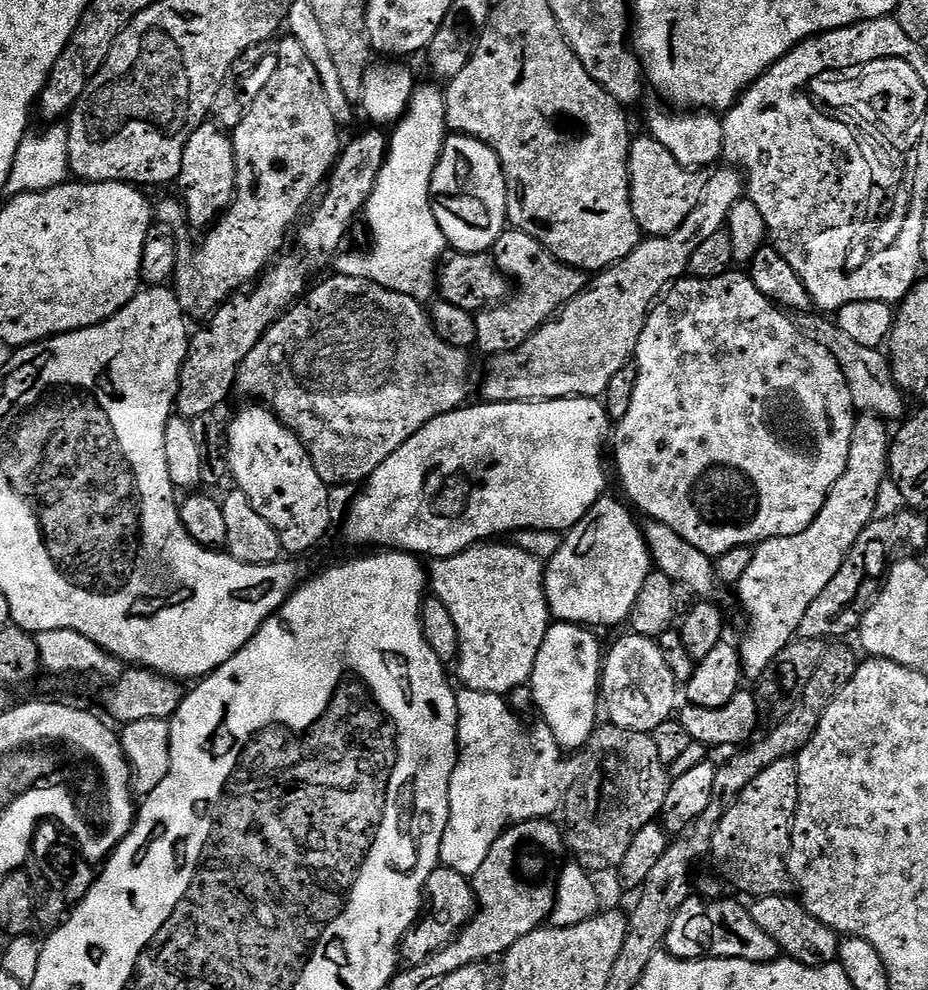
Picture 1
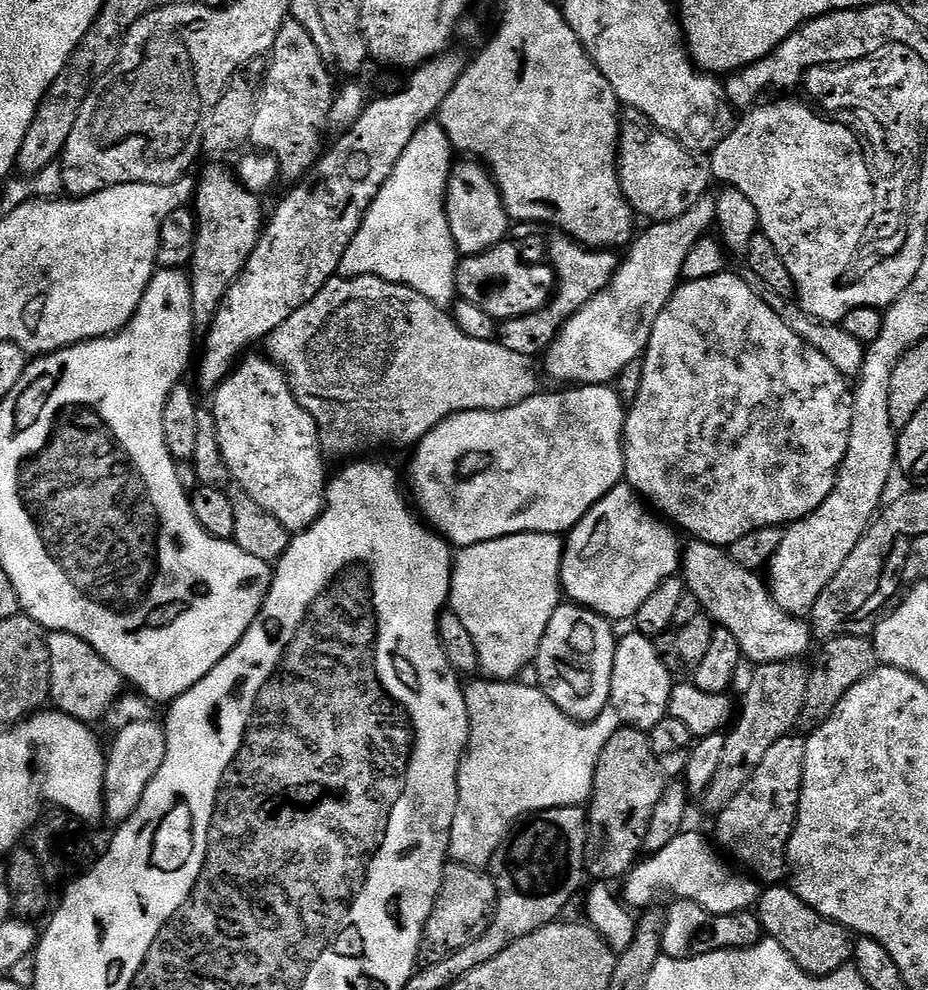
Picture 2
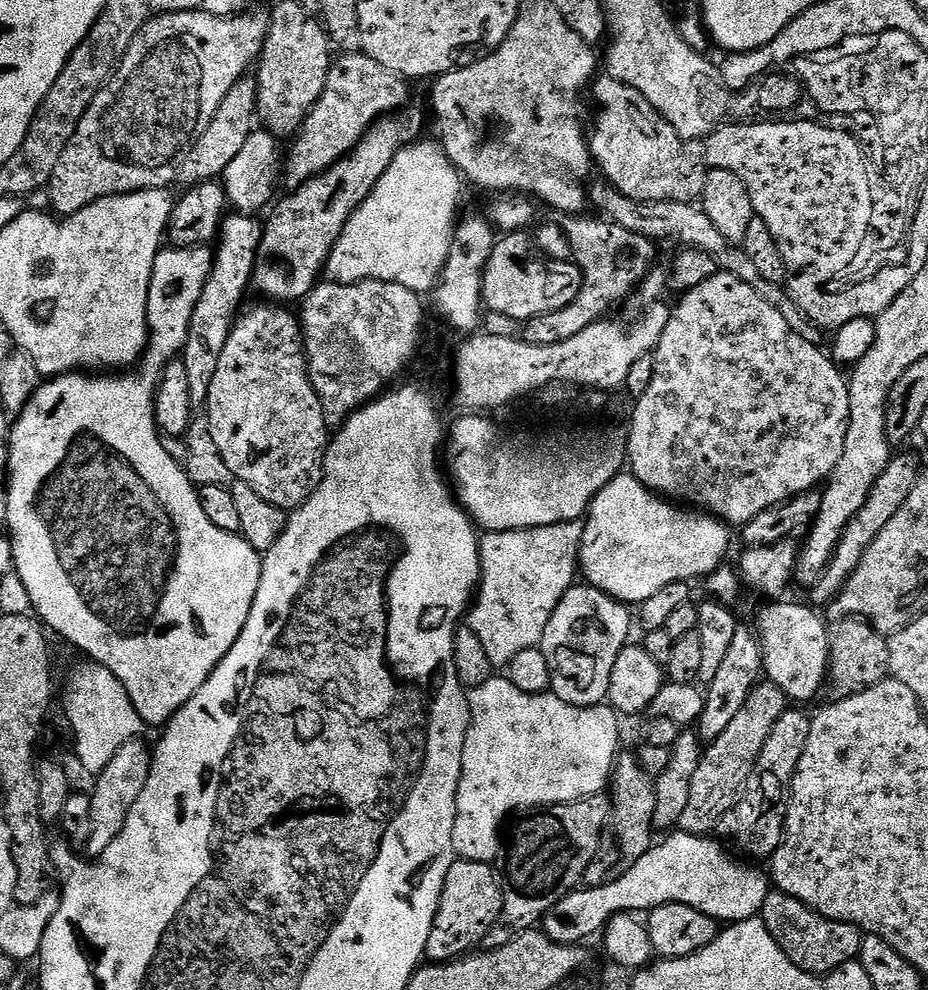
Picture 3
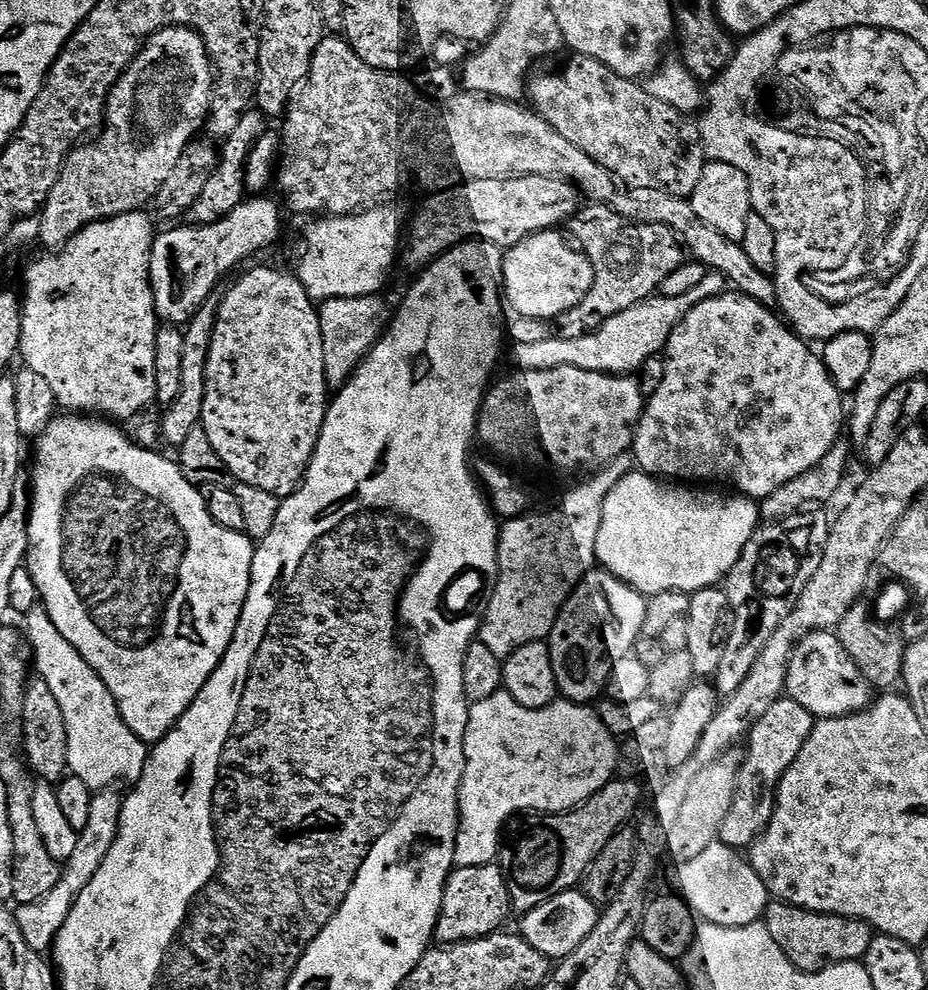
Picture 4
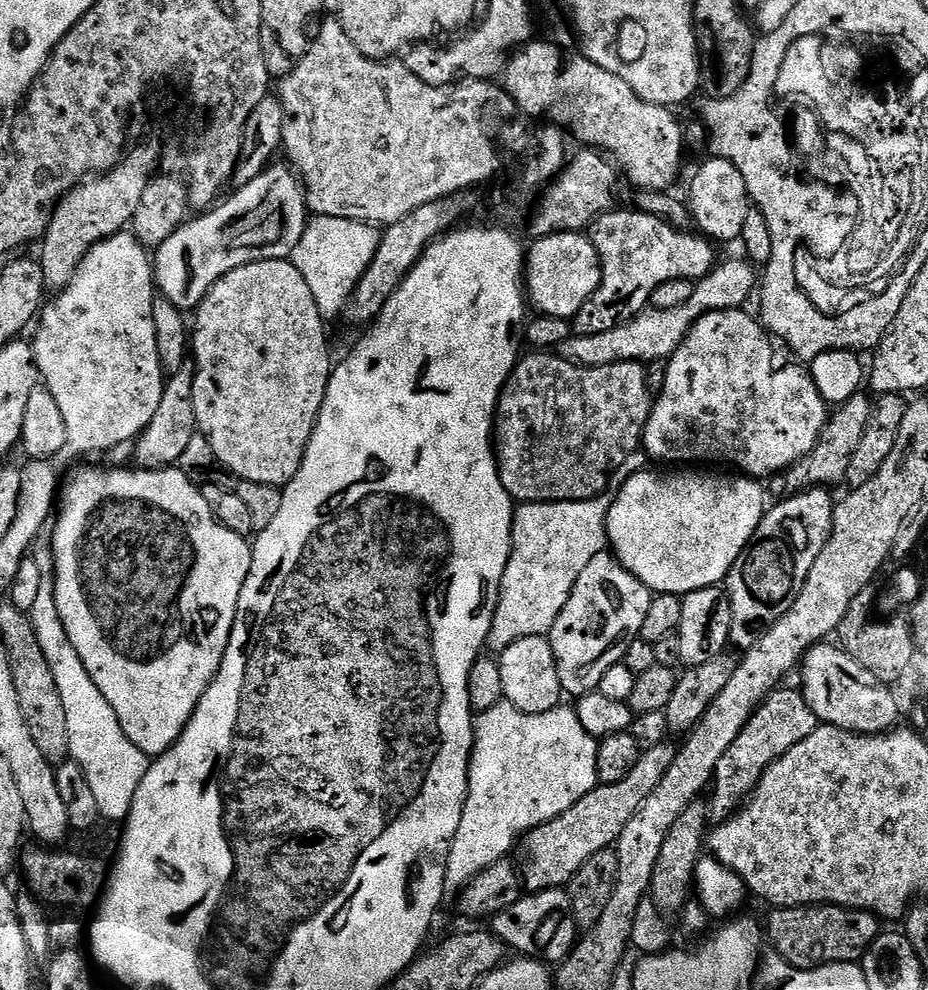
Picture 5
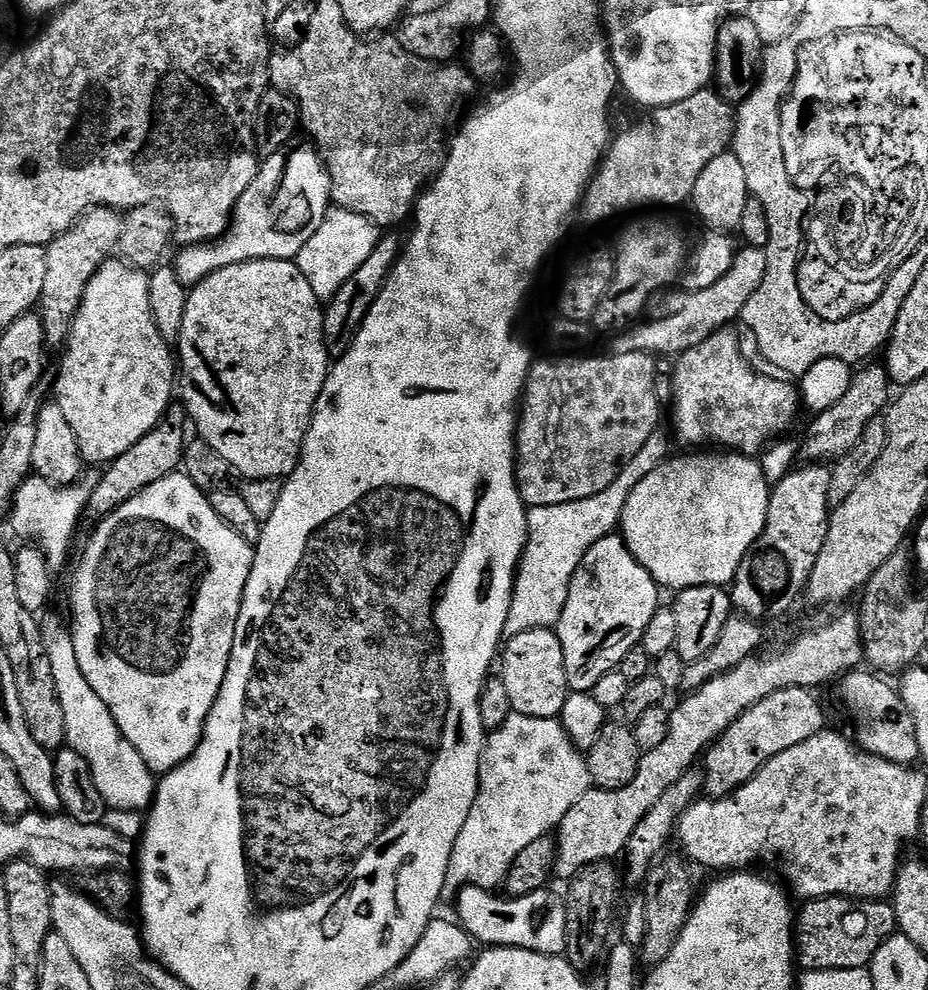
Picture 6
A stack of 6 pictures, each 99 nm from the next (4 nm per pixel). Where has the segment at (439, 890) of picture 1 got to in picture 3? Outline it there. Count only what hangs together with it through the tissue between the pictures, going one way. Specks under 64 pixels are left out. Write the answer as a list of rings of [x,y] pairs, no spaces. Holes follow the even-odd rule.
[[[457,859],[446,874],[446,882],[442,890],[442,898],[438,902],[438,910],[434,914],[434,926],[430,926],[430,938],[426,938],[425,957],[433,964],[446,964],[461,959],[476,948],[492,932],[504,911],[504,889],[501,881],[492,873],[493,869],[486,864],[470,864],[466,860]]]

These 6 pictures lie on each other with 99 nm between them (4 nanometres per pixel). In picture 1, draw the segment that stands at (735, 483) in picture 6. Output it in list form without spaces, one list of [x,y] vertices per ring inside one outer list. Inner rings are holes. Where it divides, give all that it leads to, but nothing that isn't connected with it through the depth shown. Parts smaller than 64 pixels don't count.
[[[601,498],[589,512],[577,522],[574,527],[563,537],[564,545],[557,550],[552,556],[552,561],[547,561],[546,564],[546,577],[545,577],[545,592],[548,595],[549,611],[557,621],[579,623],[585,626],[597,626],[596,624],[620,624],[631,617],[634,610],[634,602],[638,602],[638,594],[642,591],[642,586],[646,583],[646,578],[654,571],[654,561],[652,559],[652,550],[649,545],[649,539],[646,535],[645,529],[640,528],[638,521],[632,517],[633,509],[629,507],[623,499],[608,500],[609,498]]]

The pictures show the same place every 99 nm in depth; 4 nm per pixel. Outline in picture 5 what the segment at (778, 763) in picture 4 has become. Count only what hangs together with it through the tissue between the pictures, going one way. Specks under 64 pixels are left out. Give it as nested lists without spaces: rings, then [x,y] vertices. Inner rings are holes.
[[[788,686],[773,692],[752,715],[750,722],[746,722],[742,734],[734,738],[730,750],[726,750],[726,754],[722,754],[722,758],[718,761],[714,783],[710,788],[711,819],[723,822],[735,816],[756,789],[768,767],[778,762],[778,758],[782,758],[786,750],[794,750],[794,746],[802,742],[802,738],[810,738],[816,727],[818,727],[816,715],[804,701],[803,692],[799,690],[791,692]]]

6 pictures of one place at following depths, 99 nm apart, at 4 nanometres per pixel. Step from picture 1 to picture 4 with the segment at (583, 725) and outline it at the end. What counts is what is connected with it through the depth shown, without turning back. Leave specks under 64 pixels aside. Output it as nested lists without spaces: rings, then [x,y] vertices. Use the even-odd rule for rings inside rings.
[[[603,570],[587,572],[579,584],[572,589],[564,607],[560,609],[560,616],[552,628],[552,635],[546,643],[550,650],[550,658],[554,666],[554,678],[559,695],[565,700],[578,704],[588,704],[596,695],[605,691],[608,679],[612,673],[612,661],[617,656],[629,655],[632,647],[642,630],[642,618],[646,618],[647,599],[632,587],[611,576]]]

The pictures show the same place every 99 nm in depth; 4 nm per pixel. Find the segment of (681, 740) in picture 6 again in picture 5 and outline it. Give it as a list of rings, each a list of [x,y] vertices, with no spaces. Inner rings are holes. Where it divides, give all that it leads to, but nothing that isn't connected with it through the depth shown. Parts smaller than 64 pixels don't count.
[[[665,742],[645,748],[641,751],[638,762],[622,782],[613,784],[597,783],[586,798],[574,802],[570,810],[566,810],[558,818],[546,822],[542,826],[532,828],[520,837],[514,849],[514,863],[520,870],[523,887],[529,893],[549,892],[551,888],[563,889],[574,878],[574,874],[594,854],[604,848],[612,848],[616,839],[626,830],[626,822],[638,814],[642,802],[650,798],[650,793],[658,782],[670,770],[670,762],[674,762],[677,745]]]

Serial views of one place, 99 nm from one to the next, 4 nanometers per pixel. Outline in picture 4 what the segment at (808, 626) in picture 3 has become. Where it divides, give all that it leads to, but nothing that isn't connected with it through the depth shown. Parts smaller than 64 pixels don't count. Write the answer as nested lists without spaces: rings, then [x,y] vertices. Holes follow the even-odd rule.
[[[835,631],[812,632],[792,651],[786,674],[787,699],[798,702],[811,716],[829,720],[861,712],[874,696],[873,685],[860,673]]]

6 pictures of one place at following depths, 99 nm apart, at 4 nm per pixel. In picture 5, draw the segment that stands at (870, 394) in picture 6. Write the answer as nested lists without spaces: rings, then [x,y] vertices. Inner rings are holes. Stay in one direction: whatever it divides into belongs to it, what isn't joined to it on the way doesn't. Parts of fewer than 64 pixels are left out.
[[[863,391],[856,392],[829,415],[824,432],[818,438],[814,450],[810,450],[806,458],[794,462],[794,466],[790,466],[787,472],[783,473],[785,493],[801,493],[811,488],[832,490],[835,489],[835,484],[843,485],[847,481],[850,461],[854,459],[854,450],[858,450],[858,438],[862,438],[862,433],[866,430],[866,422],[870,419],[873,405],[873,401],[867,400],[864,395]]]

